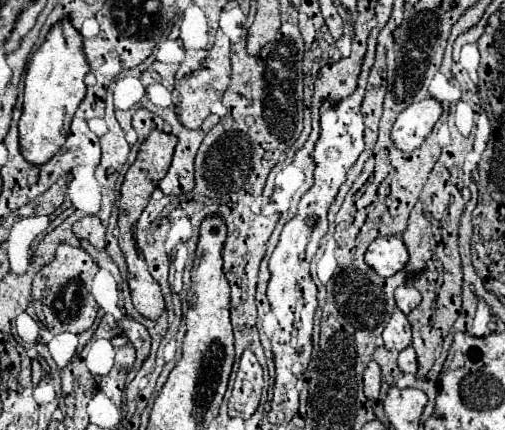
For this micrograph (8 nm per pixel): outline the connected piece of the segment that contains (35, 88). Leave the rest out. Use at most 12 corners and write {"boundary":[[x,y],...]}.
{"boundary":[[65,16],[25,74],[21,154],[45,164],[85,98],[83,36]]}

